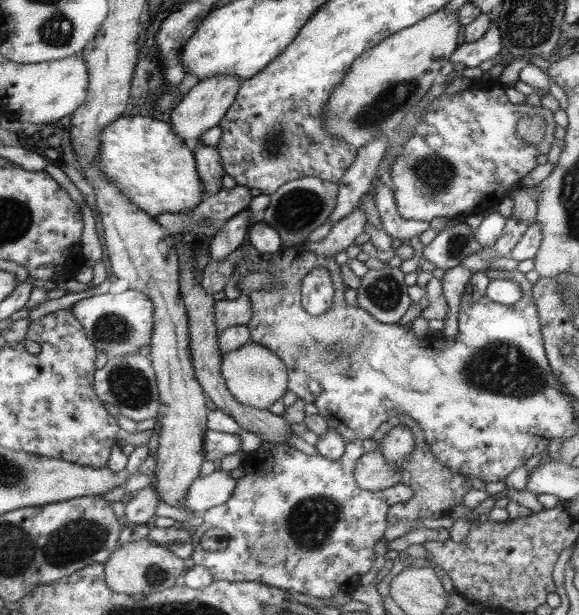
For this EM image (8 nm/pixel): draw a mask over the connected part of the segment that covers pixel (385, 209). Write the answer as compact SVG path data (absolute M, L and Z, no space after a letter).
M379 177L374 178L368 194L374 196L386 238L399 238L405 241L414 238L414 236L420 236L428 230L430 222L423 220L409 221L402 218L397 209L394 191L386 187Z

